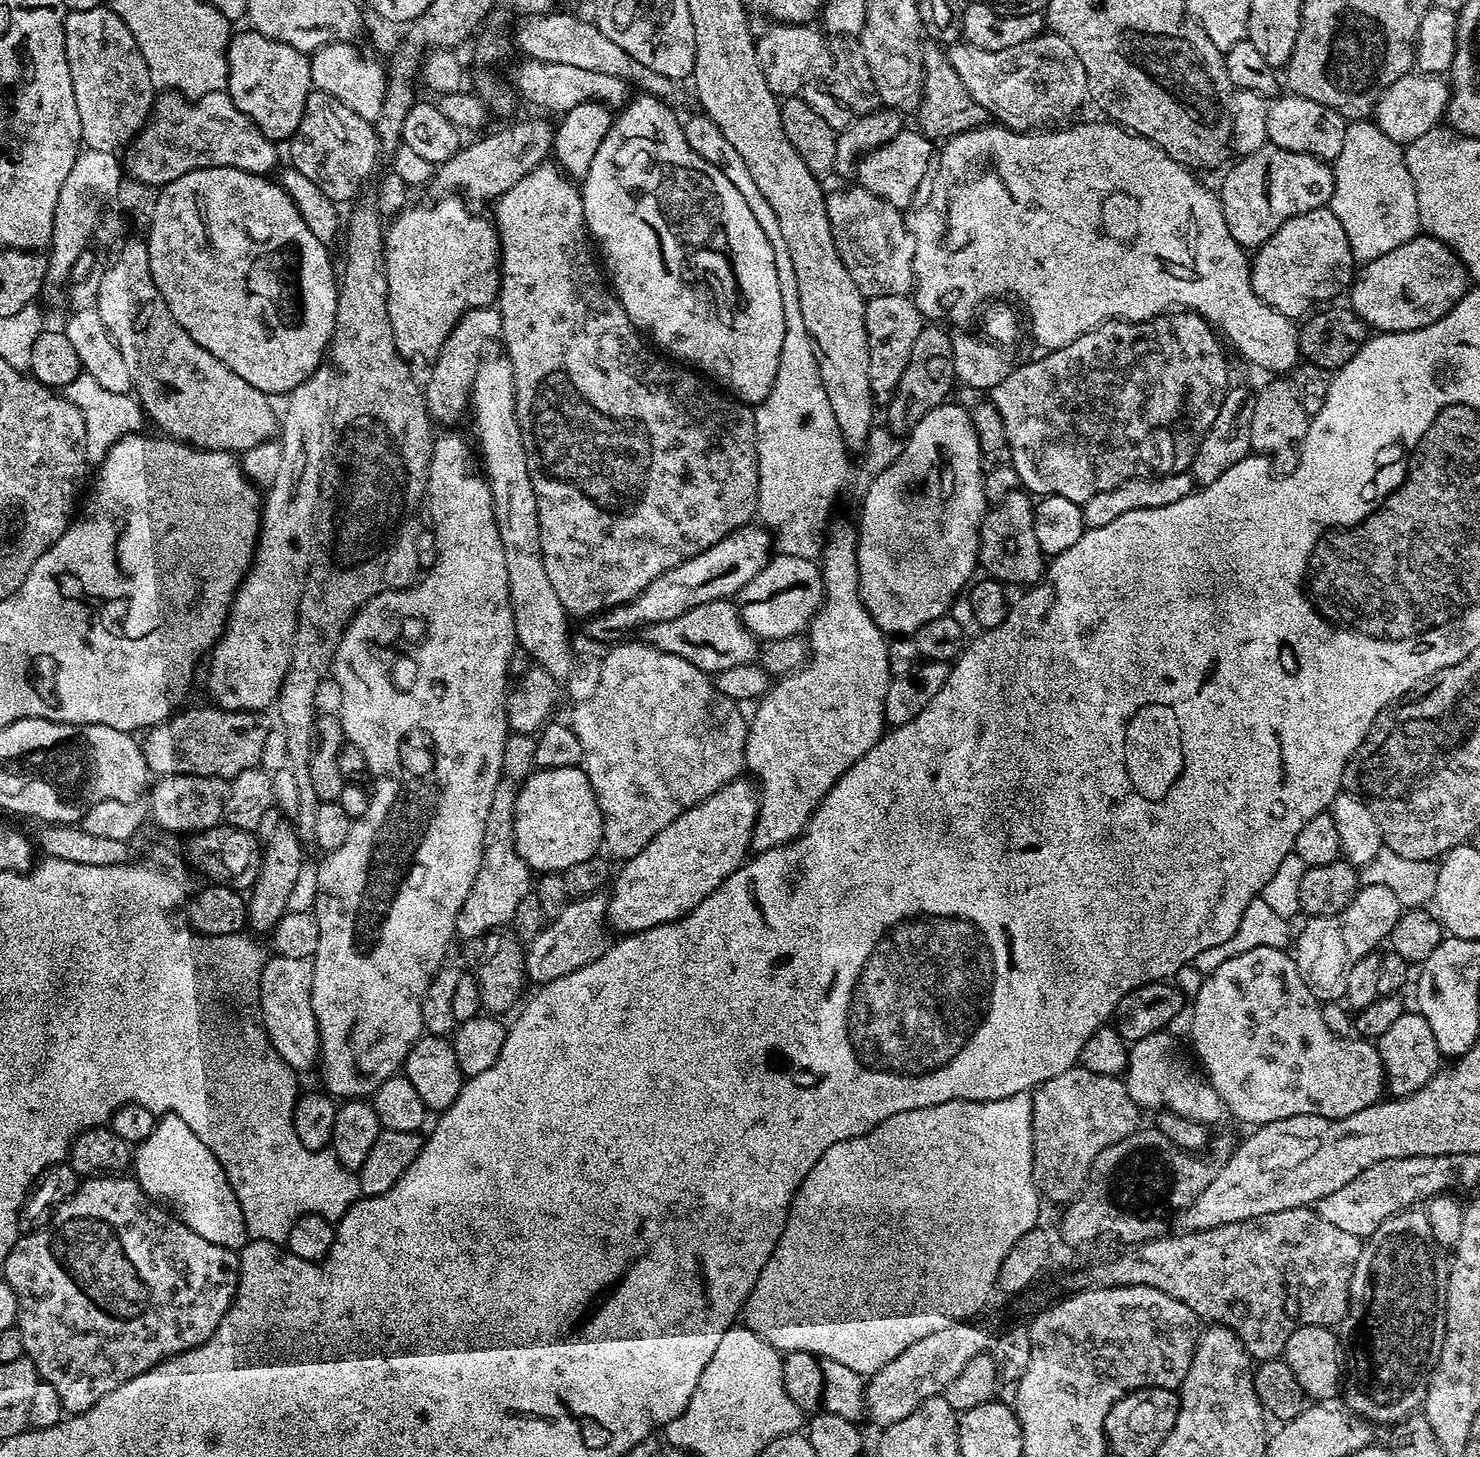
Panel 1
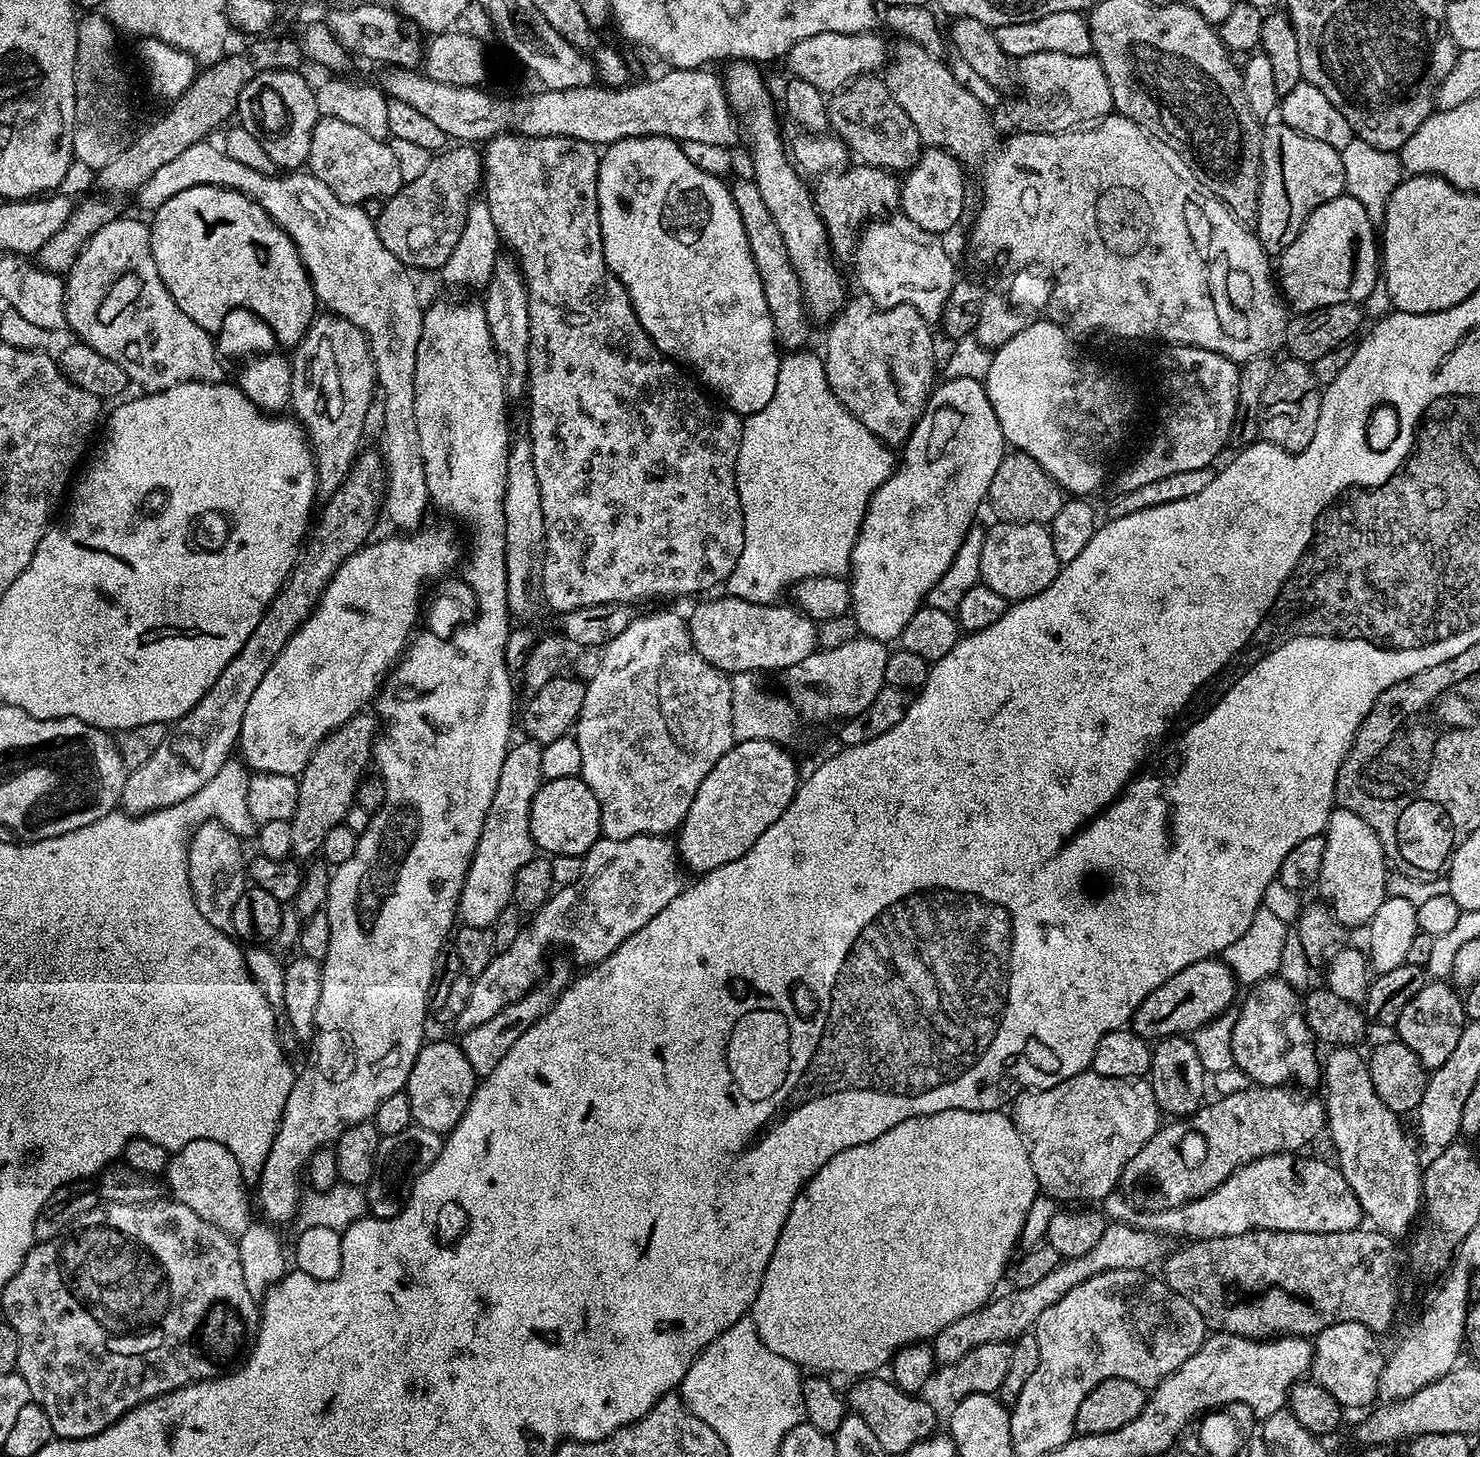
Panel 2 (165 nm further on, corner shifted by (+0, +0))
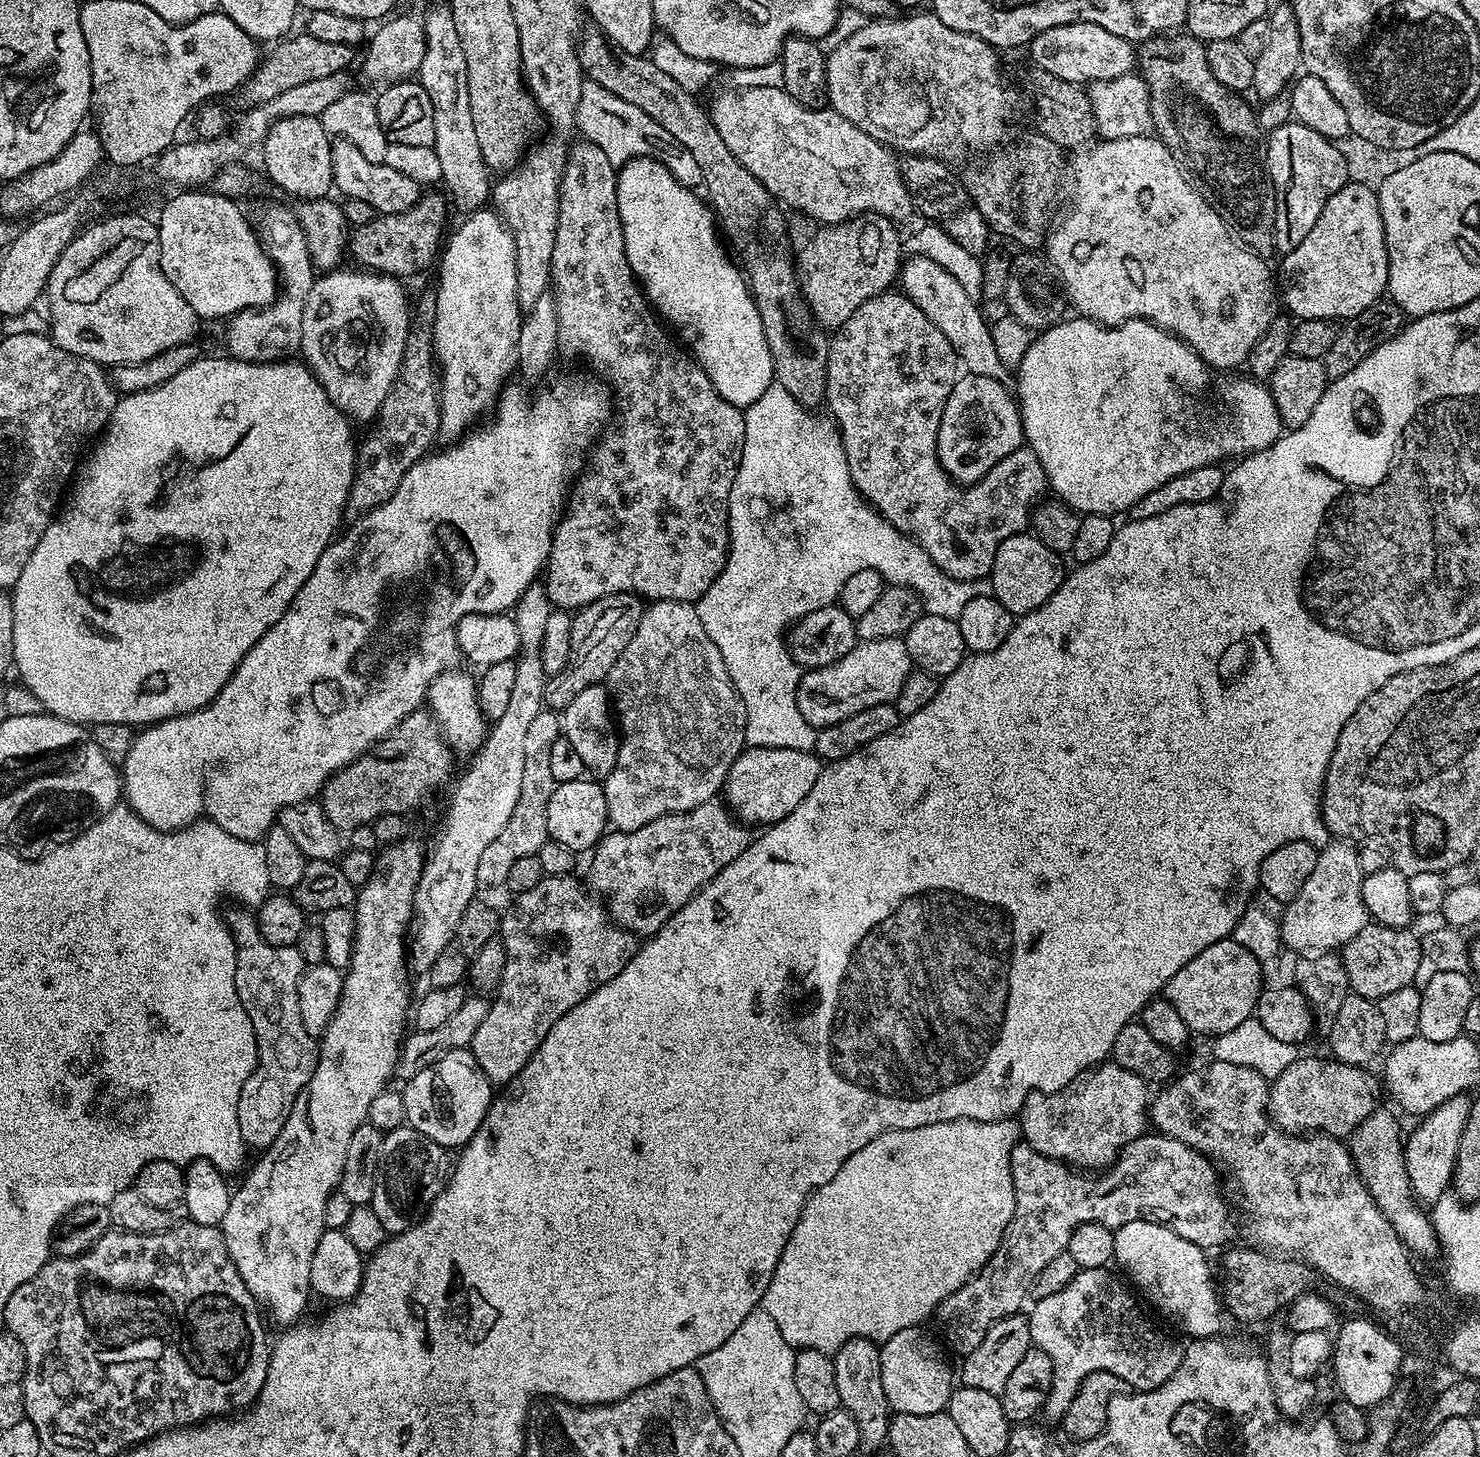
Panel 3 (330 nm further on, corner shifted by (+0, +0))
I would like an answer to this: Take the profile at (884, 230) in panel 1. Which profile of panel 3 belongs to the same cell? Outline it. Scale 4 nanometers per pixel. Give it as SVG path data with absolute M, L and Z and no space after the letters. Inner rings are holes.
M912 254L903 261L898 273L899 283L904 295L909 296L914 303L926 314L942 334L946 334L946 342L954 346L959 363L964 364L969 373L974 376L985 376L1004 382L1009 379L1009 365L995 353L994 342L991 340L990 324L984 321L982 313L976 309L973 297L964 289L962 282L954 278L948 270L938 266L929 256Z

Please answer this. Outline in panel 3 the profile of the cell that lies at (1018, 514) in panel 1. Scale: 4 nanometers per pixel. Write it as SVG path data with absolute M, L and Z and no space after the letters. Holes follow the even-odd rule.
M1028 530L1018 532L1006 538L993 556L990 573L992 595L1002 602L1002 606L1006 606L1013 617L1019 618L1027 612L1033 612L1060 589L1066 575L1063 562L1060 553L1046 546L1039 535Z

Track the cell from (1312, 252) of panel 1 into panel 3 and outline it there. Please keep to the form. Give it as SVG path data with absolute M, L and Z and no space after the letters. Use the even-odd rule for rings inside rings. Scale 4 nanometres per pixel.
M1346 183L1342 186L1342 190L1338 190L1338 194L1334 194L1334 198L1330 198L1326 202L1326 206L1322 206L1322 214L1318 214L1318 222L1314 222L1314 227L1310 230L1310 234L1306 234L1306 238L1302 238L1302 242L1298 242L1298 246L1294 246L1294 250L1283 253L1280 264L1280 272L1278 268L1278 288L1282 293L1282 304L1293 312L1293 317L1301 320L1331 320L1333 322L1345 322L1352 316L1361 314L1375 302L1379 301L1385 295L1388 286L1388 255L1386 254L1386 238L1384 237L1384 227L1382 226L1382 210L1380 209L1380 197L1377 189L1367 188L1364 185L1355 183Z

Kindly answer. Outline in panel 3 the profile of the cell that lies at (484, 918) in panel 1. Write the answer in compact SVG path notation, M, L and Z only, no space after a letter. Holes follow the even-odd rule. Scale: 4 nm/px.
M551 710L540 712L538 718L534 718L533 724L530 725L530 731L526 734L526 762L522 773L522 794L518 794L518 804L514 806L510 820L506 822L506 826L502 826L502 832L498 834L498 838L494 838L490 846L486 846L482 859L478 861L476 883L481 889L496 887L499 889L506 882L506 873L514 866L514 862L518 862L518 858L537 855L546 841L550 839L546 822L546 806L550 806L550 794L554 794L557 786L554 774L550 771L550 746L554 746L554 742L560 735L562 735L561 717Z

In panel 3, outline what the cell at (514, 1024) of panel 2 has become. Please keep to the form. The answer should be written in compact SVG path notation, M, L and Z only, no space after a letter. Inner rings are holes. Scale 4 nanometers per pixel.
M545 876L534 890L526 890L515 897L512 909L503 913L498 935L504 940L506 958L505 972L501 976L498 991L488 1005L486 1018L474 1030L470 1045L472 1056L493 1085L509 1084L526 1066L532 1053L550 1034L554 1022L562 1018L578 1002L582 1002L598 986L613 980L630 963L638 949L633 933L624 931L610 919L607 907L589 889L571 876Z

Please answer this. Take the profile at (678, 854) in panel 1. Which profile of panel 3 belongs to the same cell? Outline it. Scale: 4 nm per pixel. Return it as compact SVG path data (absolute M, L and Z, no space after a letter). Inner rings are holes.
M748 746L730 766L728 776L724 779L722 796L725 796L723 799L727 807L745 825L777 824L802 802L802 798L806 798L806 794L810 794L810 790L814 790L814 782L818 782L821 767L822 761L815 751Z

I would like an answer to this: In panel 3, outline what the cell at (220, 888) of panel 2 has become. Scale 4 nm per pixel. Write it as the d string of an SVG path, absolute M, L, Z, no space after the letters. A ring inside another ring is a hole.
M232 912L226 923L236 943L234 986L256 1035L256 1068L238 1098L238 1126L249 1149L263 1150L278 1138L288 1111L316 1069L318 1040L306 1034L298 1011L298 982L306 965L295 946L275 948L265 942L251 915Z

